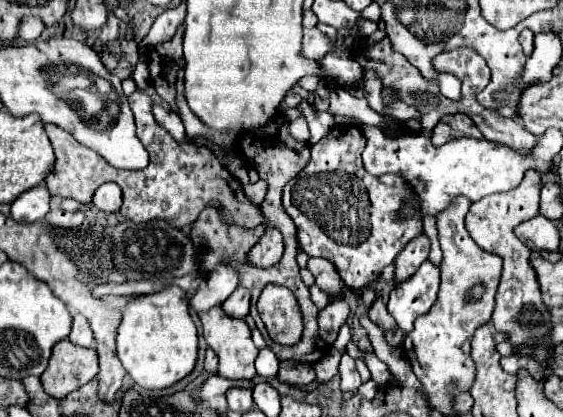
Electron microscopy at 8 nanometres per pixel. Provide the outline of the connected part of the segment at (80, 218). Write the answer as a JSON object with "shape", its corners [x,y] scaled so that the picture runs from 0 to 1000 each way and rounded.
{"shape":[[[92,470],[89,506],[82,513],[82,532],[89,532],[99,547],[142,547],[149,537],[149,513],[142,504],[135,508],[112,508],[107,501],[108,472]]]}

